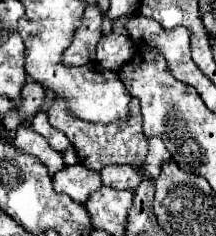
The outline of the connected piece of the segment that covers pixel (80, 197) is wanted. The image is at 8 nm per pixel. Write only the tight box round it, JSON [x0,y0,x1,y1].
[53,164,101,204]

